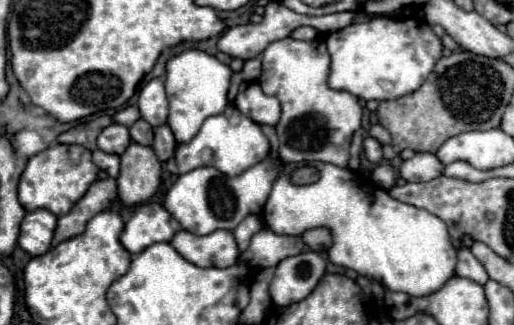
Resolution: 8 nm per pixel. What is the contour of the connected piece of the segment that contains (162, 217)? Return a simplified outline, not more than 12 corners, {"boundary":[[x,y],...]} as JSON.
{"boundary":[[158,203],[132,211],[120,243],[134,255],[180,223]]}

